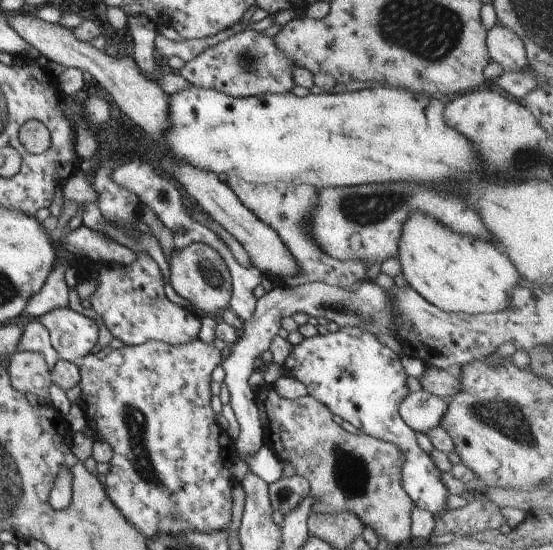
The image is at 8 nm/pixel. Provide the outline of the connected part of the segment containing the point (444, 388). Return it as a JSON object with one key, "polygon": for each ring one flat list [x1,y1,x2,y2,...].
{"polygon":[[426,366,425,373,418,379,426,393,445,401,453,398,461,390,460,381,451,370,441,370,434,366]]}

